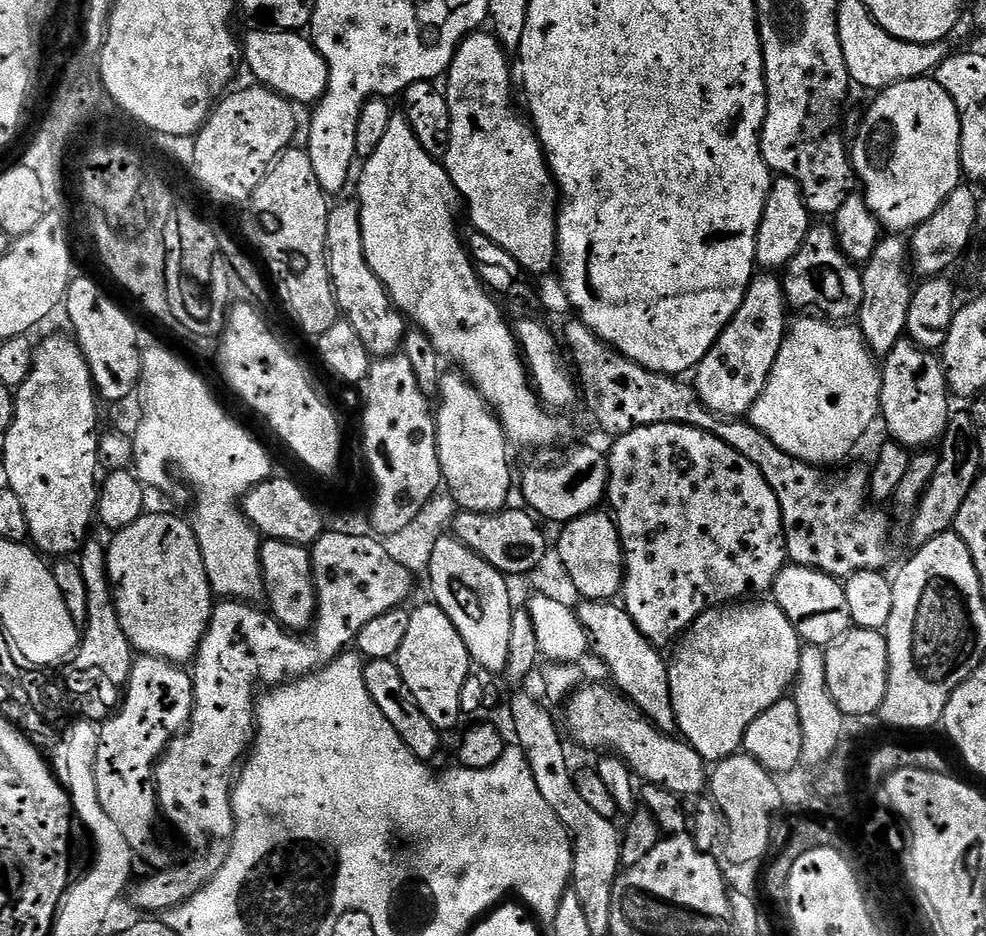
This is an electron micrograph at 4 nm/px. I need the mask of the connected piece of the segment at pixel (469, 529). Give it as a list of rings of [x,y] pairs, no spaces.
[[[513,506],[505,507],[502,512],[457,511],[450,525],[451,535],[462,541],[474,554],[478,554],[490,566],[504,573],[505,577],[527,577],[550,551],[550,540],[544,537],[541,521],[531,511],[519,512]]]

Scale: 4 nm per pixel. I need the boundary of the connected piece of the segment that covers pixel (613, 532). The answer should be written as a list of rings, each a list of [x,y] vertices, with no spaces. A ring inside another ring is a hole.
[[[604,510],[587,512],[563,525],[559,532],[560,541],[557,544],[555,541],[554,550],[562,556],[563,565],[577,586],[580,597],[615,601],[624,586],[624,547],[615,519]]]

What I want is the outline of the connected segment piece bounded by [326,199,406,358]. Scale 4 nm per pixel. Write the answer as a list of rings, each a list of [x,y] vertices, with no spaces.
[[[355,199],[348,200],[337,208],[335,205],[329,211],[326,242],[328,269],[339,315],[347,320],[350,326],[354,326],[358,338],[362,338],[362,346],[366,346],[369,357],[383,358],[397,355],[404,342],[406,317],[396,309],[396,303],[390,298],[386,286],[382,286],[378,274],[370,270],[370,262],[366,262],[362,246],[360,206]]]

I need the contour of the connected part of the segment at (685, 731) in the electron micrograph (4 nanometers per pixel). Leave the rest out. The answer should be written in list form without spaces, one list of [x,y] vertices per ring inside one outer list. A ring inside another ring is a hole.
[[[732,602],[703,612],[684,633],[675,649],[676,657],[671,657],[668,665],[670,694],[679,735],[706,762],[719,762],[727,756],[737,755],[750,722],[785,699],[787,692],[784,691],[787,688],[789,691],[796,683],[802,641],[790,618],[782,614],[775,602],[748,603],[752,602]]]

